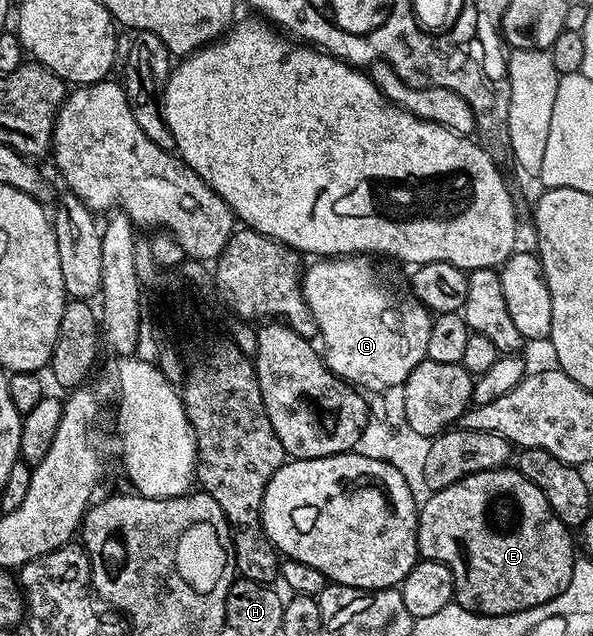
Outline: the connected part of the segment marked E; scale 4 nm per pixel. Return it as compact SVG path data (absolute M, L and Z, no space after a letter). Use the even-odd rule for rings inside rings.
M513 467L497 468L496 470L484 470L476 474L468 474L460 482L448 486L439 492L430 492L427 500L421 501L418 510L418 551L421 559L435 560L448 570L452 570L454 579L454 599L461 608L466 608L470 612L476 612L479 616L507 616L513 612L523 612L529 608L535 608L541 604L547 604L549 600L555 600L560 593L568 586L568 582L574 573L574 562L576 559L576 540L572 537L571 529L567 528L560 518L554 516L552 506L548 506L548 498L540 494L540 486L532 486L524 474L520 474Z

